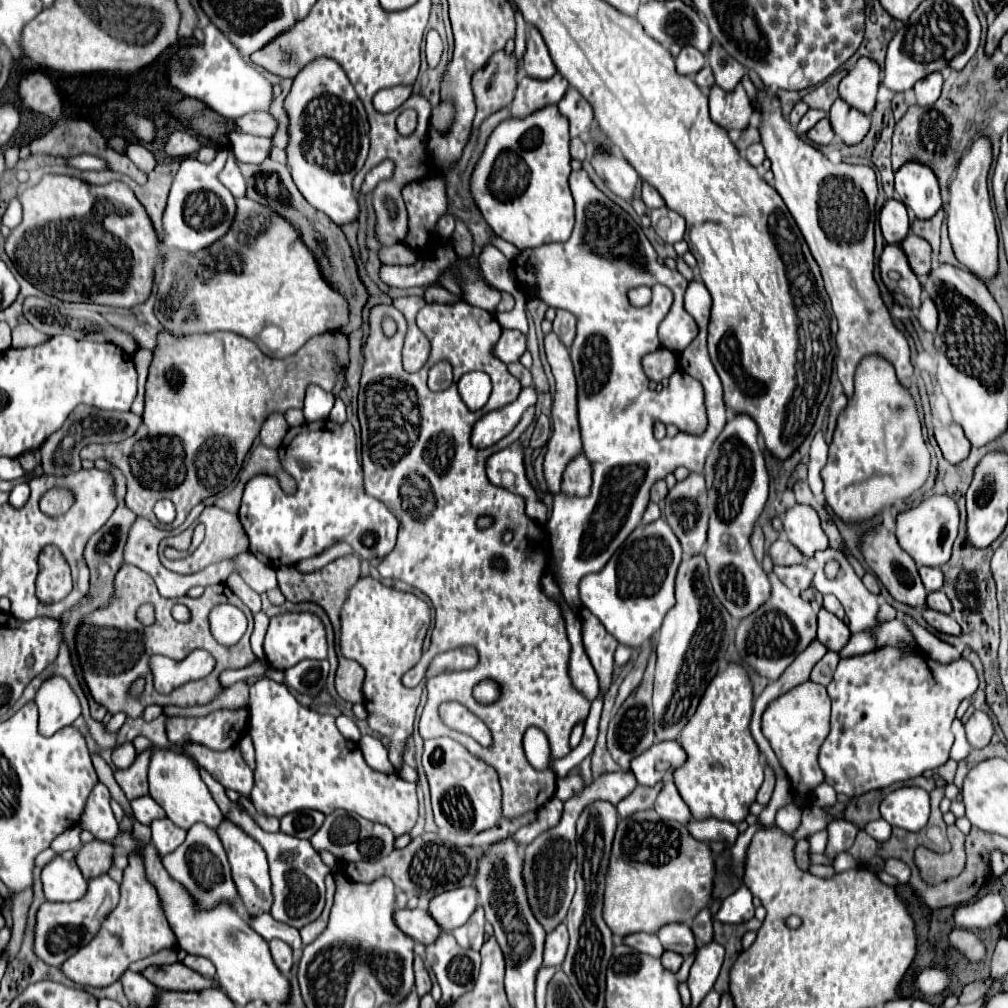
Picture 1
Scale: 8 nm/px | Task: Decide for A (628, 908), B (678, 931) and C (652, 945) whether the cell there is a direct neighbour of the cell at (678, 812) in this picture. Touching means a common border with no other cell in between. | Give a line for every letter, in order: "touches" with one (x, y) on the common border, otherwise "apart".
A: touches (668, 819)
B: apart
C: apart

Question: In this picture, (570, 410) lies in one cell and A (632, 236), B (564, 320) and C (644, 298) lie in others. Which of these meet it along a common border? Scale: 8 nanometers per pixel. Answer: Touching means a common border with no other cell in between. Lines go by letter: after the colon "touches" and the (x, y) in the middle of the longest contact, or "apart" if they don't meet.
A: touches (577, 400)
B: touches (561, 340)
C: apart

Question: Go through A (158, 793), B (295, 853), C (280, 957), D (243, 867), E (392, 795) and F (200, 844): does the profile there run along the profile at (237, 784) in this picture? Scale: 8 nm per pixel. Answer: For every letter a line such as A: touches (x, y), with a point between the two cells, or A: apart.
A: touches (190, 757)
B: touches (213, 776)
C: apart
D: apart
E: touches (252, 783)
F: apart

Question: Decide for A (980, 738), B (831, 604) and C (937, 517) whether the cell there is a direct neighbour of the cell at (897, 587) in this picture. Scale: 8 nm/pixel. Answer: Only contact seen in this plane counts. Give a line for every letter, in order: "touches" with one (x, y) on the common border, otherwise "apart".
A: apart
B: apart
C: touches (904, 549)

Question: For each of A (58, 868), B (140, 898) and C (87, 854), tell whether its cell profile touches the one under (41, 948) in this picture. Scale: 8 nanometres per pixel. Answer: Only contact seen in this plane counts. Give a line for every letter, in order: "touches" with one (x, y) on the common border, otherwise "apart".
A: touches (73, 900)
B: touches (100, 929)
C: touches (98, 875)

